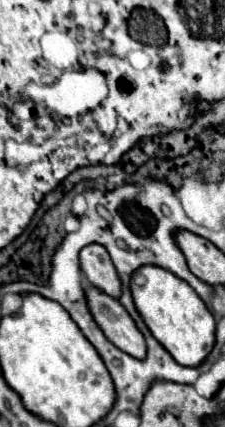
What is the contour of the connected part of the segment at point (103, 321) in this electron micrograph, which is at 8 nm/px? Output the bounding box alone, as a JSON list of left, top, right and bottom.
[85,287,145,359]

